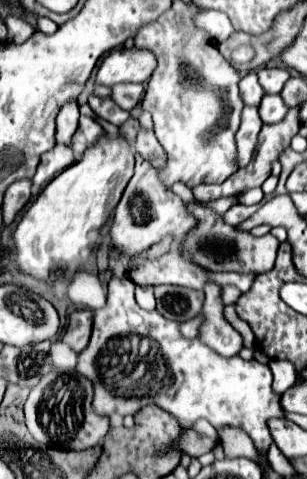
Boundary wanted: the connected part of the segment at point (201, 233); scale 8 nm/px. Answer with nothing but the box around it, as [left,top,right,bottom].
[180,205,276,273]

